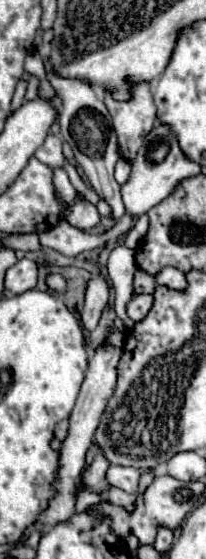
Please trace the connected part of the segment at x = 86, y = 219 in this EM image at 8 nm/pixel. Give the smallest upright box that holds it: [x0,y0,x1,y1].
[68,200,101,230]

